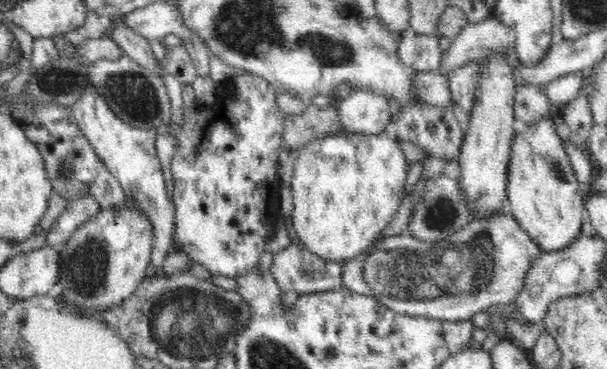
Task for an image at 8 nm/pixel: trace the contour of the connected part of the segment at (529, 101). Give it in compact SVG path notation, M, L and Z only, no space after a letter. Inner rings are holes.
M517 85L514 94L514 117L527 125L535 125L542 119L552 117L553 106L543 90L535 86Z

